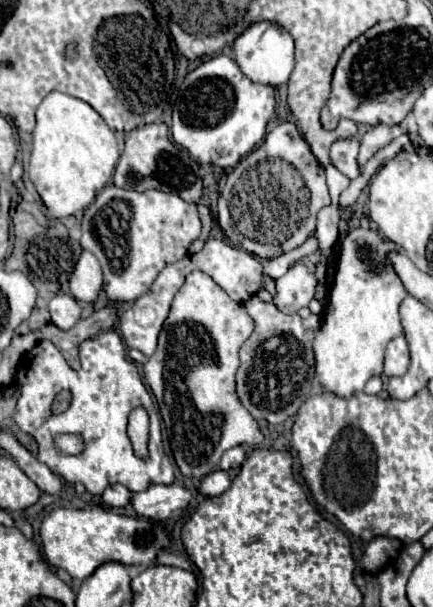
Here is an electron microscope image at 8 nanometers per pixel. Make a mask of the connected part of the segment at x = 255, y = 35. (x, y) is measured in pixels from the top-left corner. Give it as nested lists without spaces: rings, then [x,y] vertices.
[[[259,22],[247,28],[233,44],[233,58],[239,64],[241,72],[251,78],[253,82],[265,84],[265,86],[281,86],[289,80],[291,70],[293,70],[293,38],[291,34],[273,22]]]

